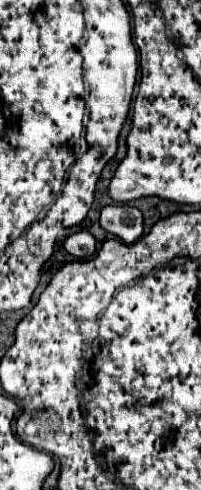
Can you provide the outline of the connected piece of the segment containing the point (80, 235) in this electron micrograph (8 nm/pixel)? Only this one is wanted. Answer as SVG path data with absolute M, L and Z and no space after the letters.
M87 230L75 232L65 238L63 248L75 258L91 258L95 254L95 238Z

